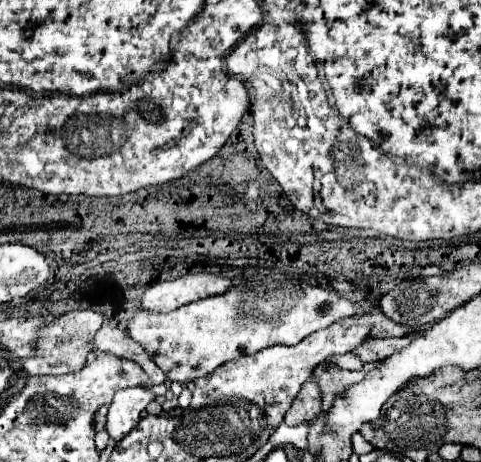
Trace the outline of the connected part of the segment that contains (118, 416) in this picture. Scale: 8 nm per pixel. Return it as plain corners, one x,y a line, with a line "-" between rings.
128,387
116,391
114,401
108,407
108,421
106,421
106,431
110,439
122,441
138,425
140,413
146,409
150,401
154,401
154,393
140,387

